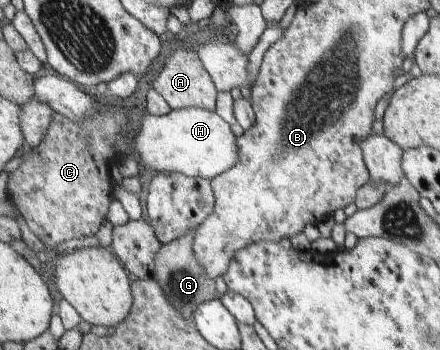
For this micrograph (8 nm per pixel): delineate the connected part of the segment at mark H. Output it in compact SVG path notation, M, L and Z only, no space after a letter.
M200 107L171 110L165 115L148 113L131 136L145 171L150 174L182 173L212 180L239 161L238 138L230 124L214 111Z

